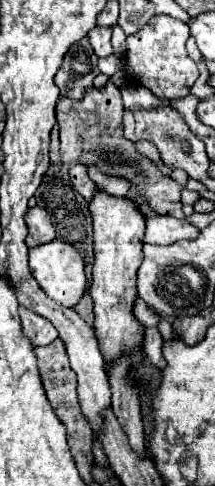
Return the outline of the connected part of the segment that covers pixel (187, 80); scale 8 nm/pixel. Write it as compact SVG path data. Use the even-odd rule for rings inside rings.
M153 16L139 32L127 36L125 64L133 70L137 82L149 88L157 98L183 98L189 94L193 82L199 78L197 64L189 58L185 42L189 38L189 26L171 16Z

